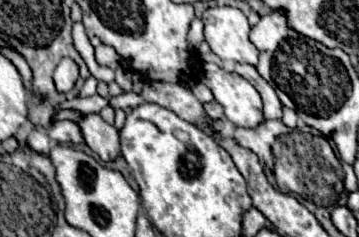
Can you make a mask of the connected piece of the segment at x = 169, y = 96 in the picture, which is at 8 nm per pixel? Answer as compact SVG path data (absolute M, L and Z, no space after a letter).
M146 82L142 88L142 94L126 92L122 96L110 98L114 108L128 108L142 102L154 102L168 110L172 110L182 120L198 126L208 136L216 136L216 130L208 124L208 116L204 112L204 106L196 100L196 96L182 84L166 84L166 82Z

